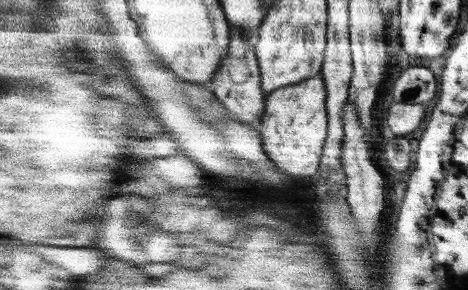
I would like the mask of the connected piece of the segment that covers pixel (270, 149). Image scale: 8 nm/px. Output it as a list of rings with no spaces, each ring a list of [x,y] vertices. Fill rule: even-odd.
[[[321,73],[296,85],[276,89],[265,97],[264,114],[258,126],[268,160],[290,177],[319,180],[323,145],[327,137],[326,87]]]

